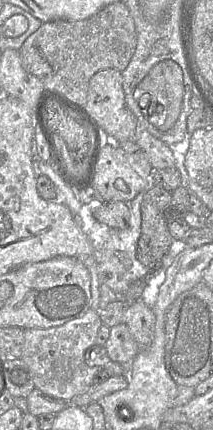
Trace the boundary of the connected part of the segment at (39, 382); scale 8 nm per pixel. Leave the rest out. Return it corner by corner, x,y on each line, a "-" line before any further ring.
89,308
83,316
60,326
24,329
24,346
21,359
29,368
35,388
49,396
69,402
85,393
93,385
93,379
100,368
103,368
98,366
90,367
84,359
86,350
96,344
97,334
102,324
100,310

